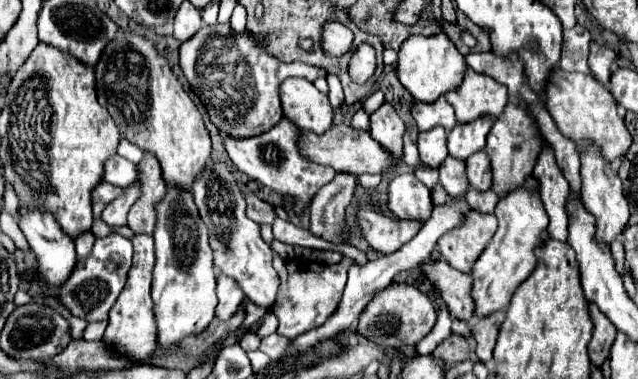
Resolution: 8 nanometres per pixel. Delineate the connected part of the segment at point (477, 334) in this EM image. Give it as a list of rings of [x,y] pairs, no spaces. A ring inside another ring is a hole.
[[[499,311],[495,315],[489,315],[485,319],[479,319],[475,327],[471,329],[471,337],[475,341],[475,359],[481,363],[491,361],[493,347],[497,341],[497,331],[505,319],[505,311]]]

